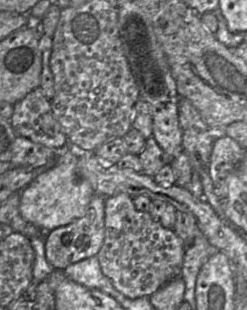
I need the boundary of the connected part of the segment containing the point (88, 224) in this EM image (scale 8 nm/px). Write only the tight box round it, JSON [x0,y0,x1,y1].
[45,194,105,269]

